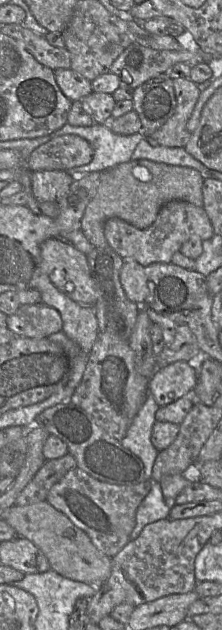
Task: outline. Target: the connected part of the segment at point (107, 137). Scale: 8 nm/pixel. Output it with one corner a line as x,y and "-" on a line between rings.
67,122
52,133
53,138
69,134
78,135
87,140
93,148
93,159
89,164
66,171
74,178
90,172
101,172
131,161
136,146
146,137
143,132
119,135
114,133
108,124
95,123
91,126
72,126

